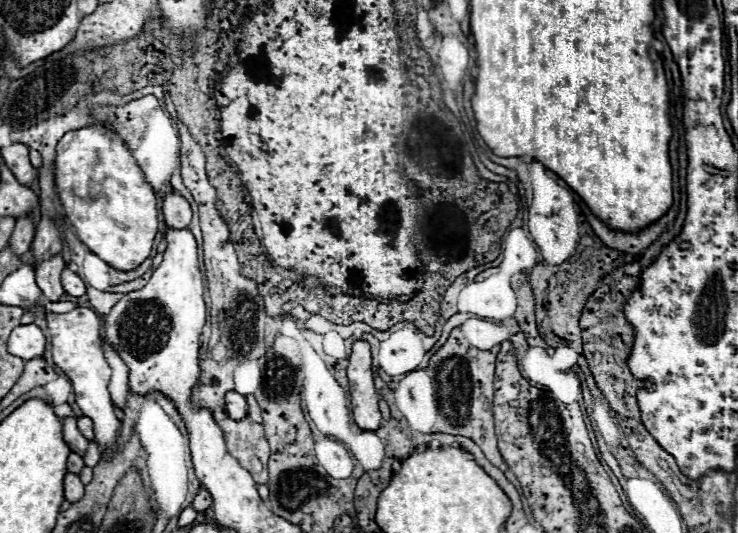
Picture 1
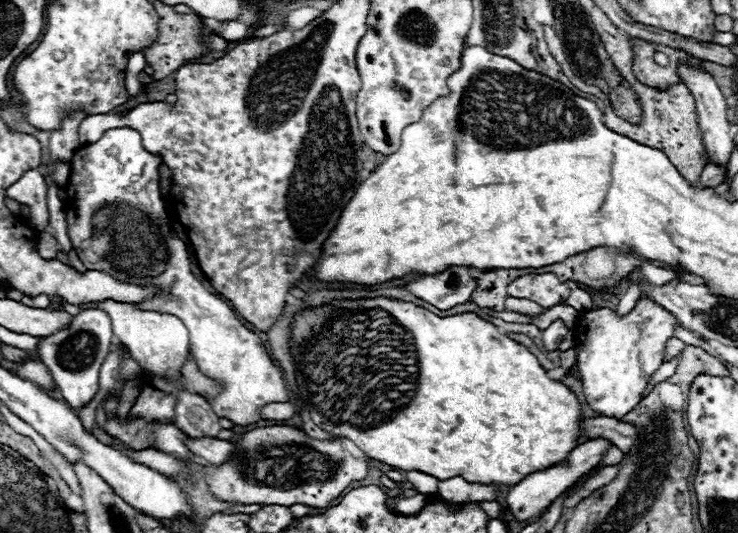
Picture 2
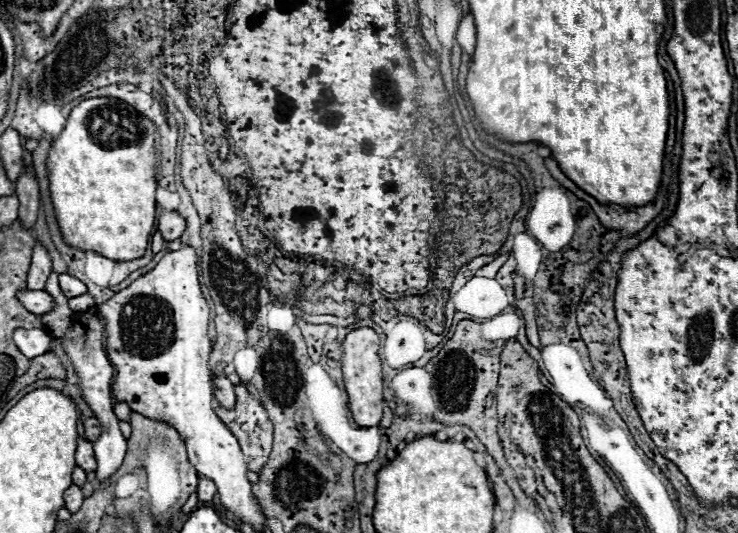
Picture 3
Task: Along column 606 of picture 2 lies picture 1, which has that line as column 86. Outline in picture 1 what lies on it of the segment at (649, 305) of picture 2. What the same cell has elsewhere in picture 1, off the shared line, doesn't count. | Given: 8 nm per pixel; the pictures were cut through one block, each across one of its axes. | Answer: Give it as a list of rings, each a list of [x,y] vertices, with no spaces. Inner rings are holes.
[[[90,308],[86,310],[70,310],[64,314],[48,312],[48,334],[50,334],[50,352],[52,362],[56,368],[60,368],[74,386],[76,404],[82,410],[84,416],[92,418],[94,422],[94,434],[100,444],[100,450],[110,450],[118,442],[118,428],[120,420],[114,416],[112,400],[108,394],[108,382],[110,382],[110,366],[104,360],[104,352],[100,348],[100,316],[94,314]]]

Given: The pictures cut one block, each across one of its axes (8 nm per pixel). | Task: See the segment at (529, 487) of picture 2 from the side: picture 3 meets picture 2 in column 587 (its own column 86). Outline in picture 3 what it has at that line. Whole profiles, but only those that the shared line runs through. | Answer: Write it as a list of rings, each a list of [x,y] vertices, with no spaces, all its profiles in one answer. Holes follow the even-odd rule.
[[[84,438],[78,440],[78,448],[76,448],[76,462],[84,472],[94,472],[96,470],[96,460],[94,460],[94,452],[92,452],[92,444]]]

